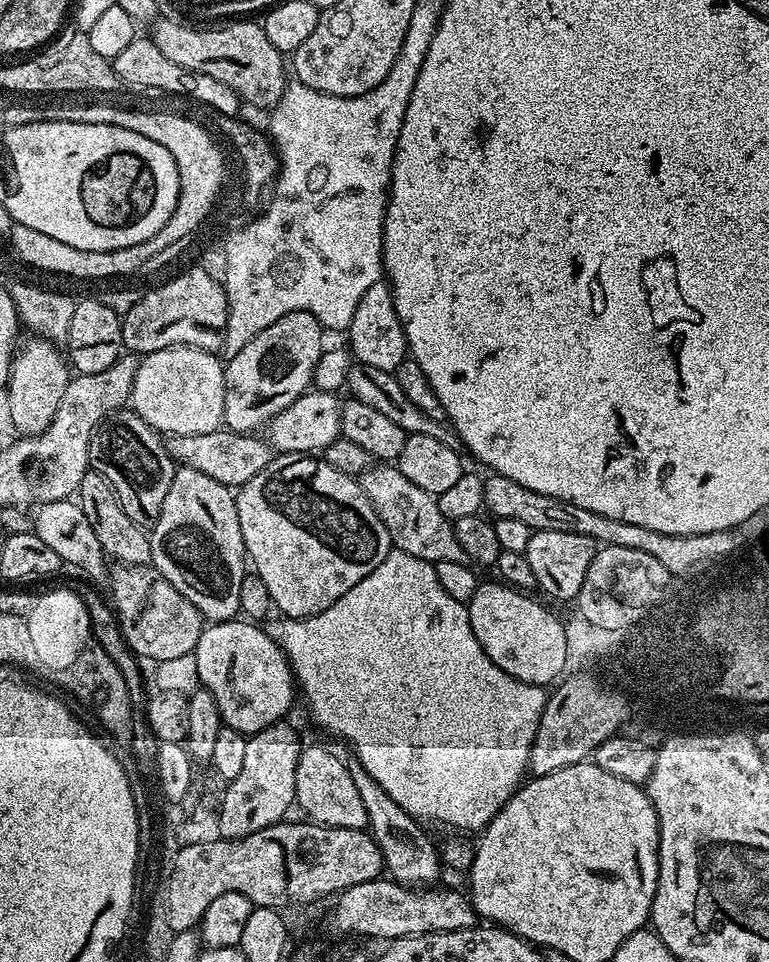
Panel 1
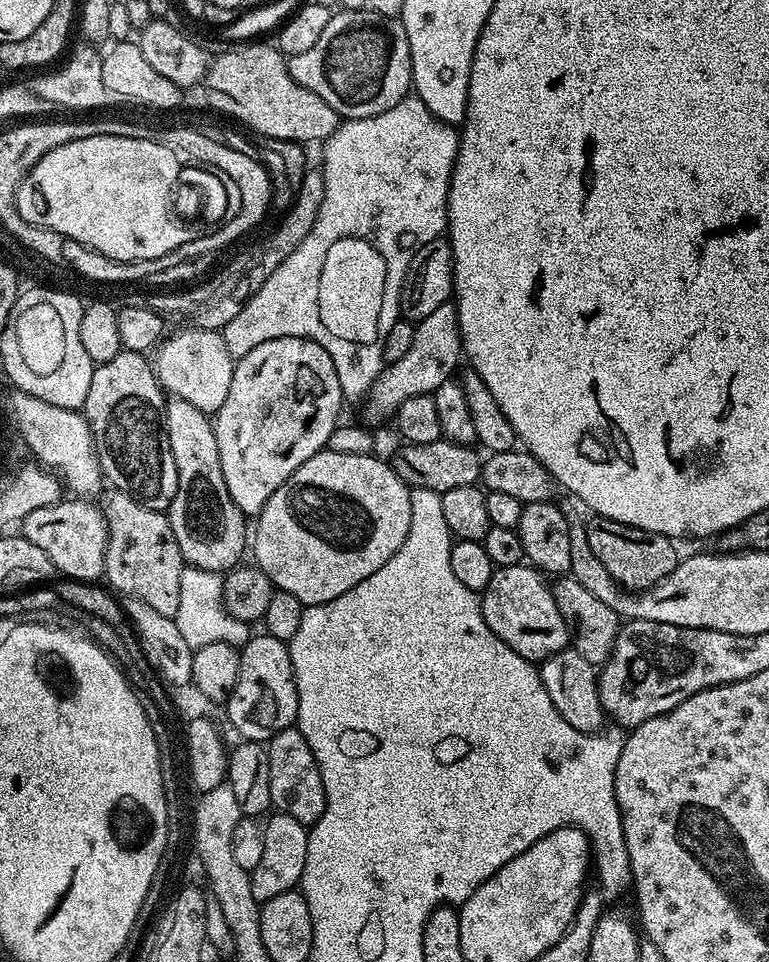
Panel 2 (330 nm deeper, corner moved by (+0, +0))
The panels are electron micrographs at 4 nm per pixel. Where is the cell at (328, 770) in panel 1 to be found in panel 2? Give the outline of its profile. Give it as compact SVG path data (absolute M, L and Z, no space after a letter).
M293 726L282 730L277 736L273 736L267 741L268 761L270 762L270 798L272 799L272 808L276 812L285 812L290 814L290 818L298 818L305 826L311 826L322 818L322 810L326 810L326 790L322 786L322 774L318 770L318 762L310 750L310 742L302 738L300 729Z

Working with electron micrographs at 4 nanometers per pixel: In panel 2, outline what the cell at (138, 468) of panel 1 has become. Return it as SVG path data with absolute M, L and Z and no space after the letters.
M120 351L110 362L95 365L90 378L90 394L82 415L92 427L96 440L96 451L100 457L100 471L103 479L112 483L113 489L130 494L139 504L153 508L156 512L167 513L178 490L178 466L174 466L174 454L170 450L170 438L164 429L161 405L165 403L166 392L156 379L156 369L143 352Z

